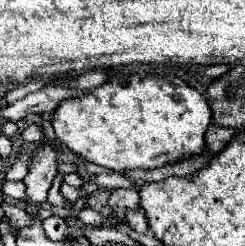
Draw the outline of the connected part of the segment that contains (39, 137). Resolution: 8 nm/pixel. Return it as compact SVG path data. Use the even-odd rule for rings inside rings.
M36 124L29 125L27 129L22 132L21 136L25 142L33 143L35 145L47 141L42 128Z

